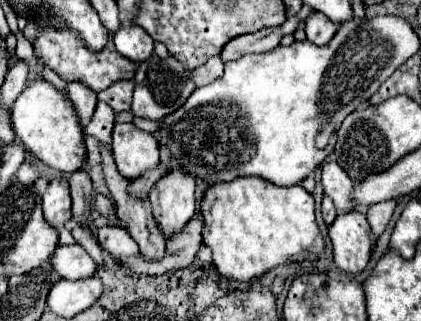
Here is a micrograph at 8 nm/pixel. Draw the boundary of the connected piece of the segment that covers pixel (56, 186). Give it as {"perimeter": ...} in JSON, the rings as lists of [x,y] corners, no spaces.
{"perimeter":[[[53,178],[43,194],[43,214],[53,228],[61,228],[71,220],[71,194],[69,178]]]}

